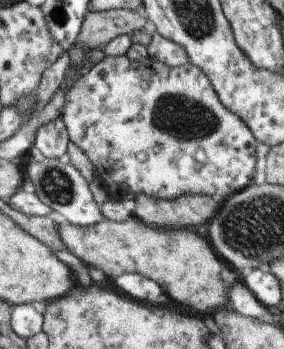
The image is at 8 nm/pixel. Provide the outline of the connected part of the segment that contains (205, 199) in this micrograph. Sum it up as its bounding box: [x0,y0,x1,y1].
[133,194,220,231]

